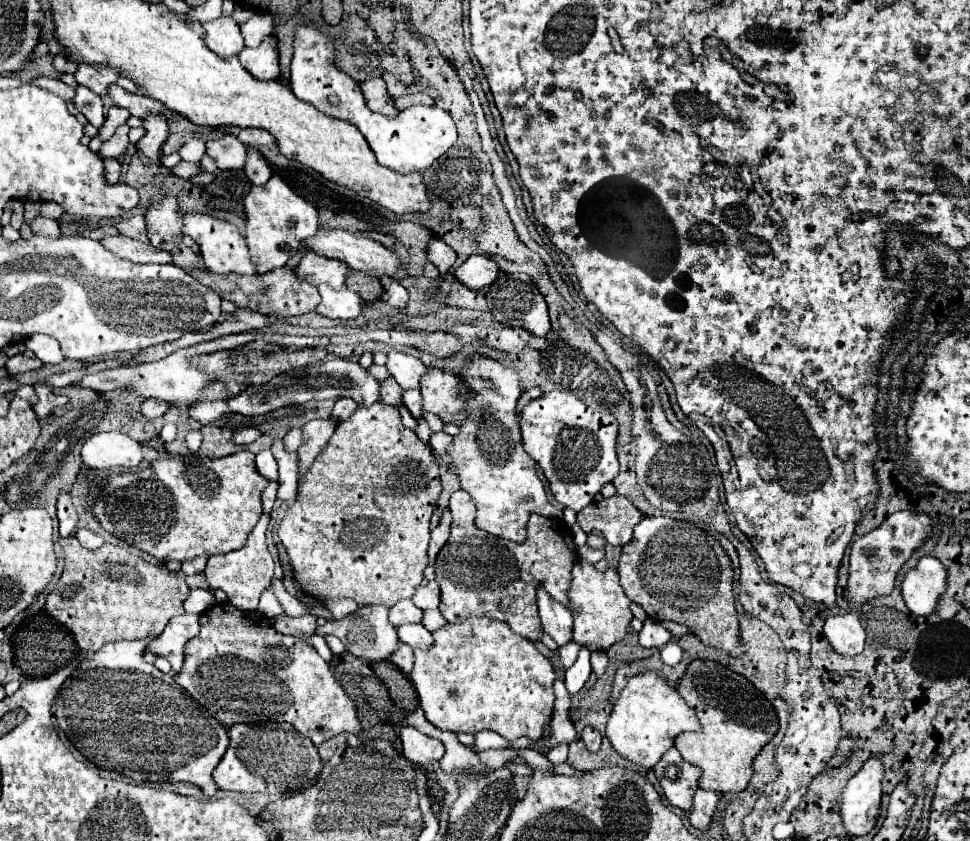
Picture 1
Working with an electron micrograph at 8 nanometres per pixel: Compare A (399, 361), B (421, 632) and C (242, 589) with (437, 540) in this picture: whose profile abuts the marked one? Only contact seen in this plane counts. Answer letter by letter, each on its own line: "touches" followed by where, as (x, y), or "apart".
A: apart
B: apart
C: apart

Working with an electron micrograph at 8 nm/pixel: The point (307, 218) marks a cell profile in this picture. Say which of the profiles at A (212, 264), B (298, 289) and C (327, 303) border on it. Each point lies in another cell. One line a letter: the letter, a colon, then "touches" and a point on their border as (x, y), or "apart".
A: touches (249, 253)
B: touches (271, 269)
C: apart

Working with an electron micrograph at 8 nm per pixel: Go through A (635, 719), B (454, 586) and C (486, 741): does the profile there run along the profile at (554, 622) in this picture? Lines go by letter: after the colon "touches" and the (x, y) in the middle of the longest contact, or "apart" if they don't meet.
A: apart
B: touches (550, 597)
C: apart

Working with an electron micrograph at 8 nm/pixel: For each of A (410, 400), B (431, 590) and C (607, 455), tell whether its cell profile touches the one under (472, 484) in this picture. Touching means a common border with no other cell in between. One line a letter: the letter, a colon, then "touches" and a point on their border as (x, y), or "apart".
A: apart
B: apart
C: touches (523, 443)

